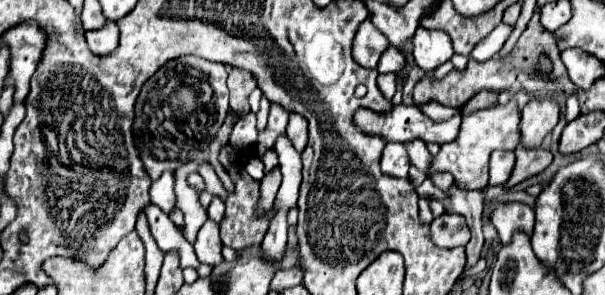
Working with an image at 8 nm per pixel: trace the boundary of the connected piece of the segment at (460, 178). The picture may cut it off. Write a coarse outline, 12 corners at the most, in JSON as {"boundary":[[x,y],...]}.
{"boundary":[[516,100],[462,116],[428,174],[488,186],[490,152],[520,142]]}

